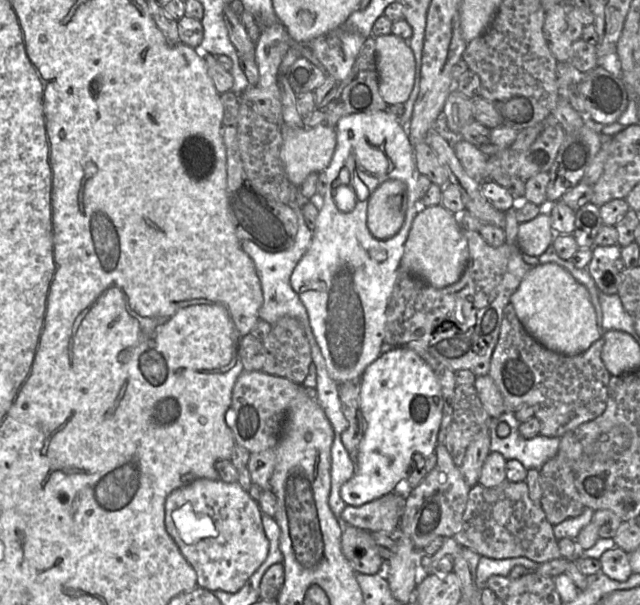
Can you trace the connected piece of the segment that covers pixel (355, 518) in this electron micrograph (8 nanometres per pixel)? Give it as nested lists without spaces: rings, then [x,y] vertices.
[[[391,492],[362,506],[347,505],[341,519],[345,524],[390,535],[399,526],[405,506],[406,498]]]

